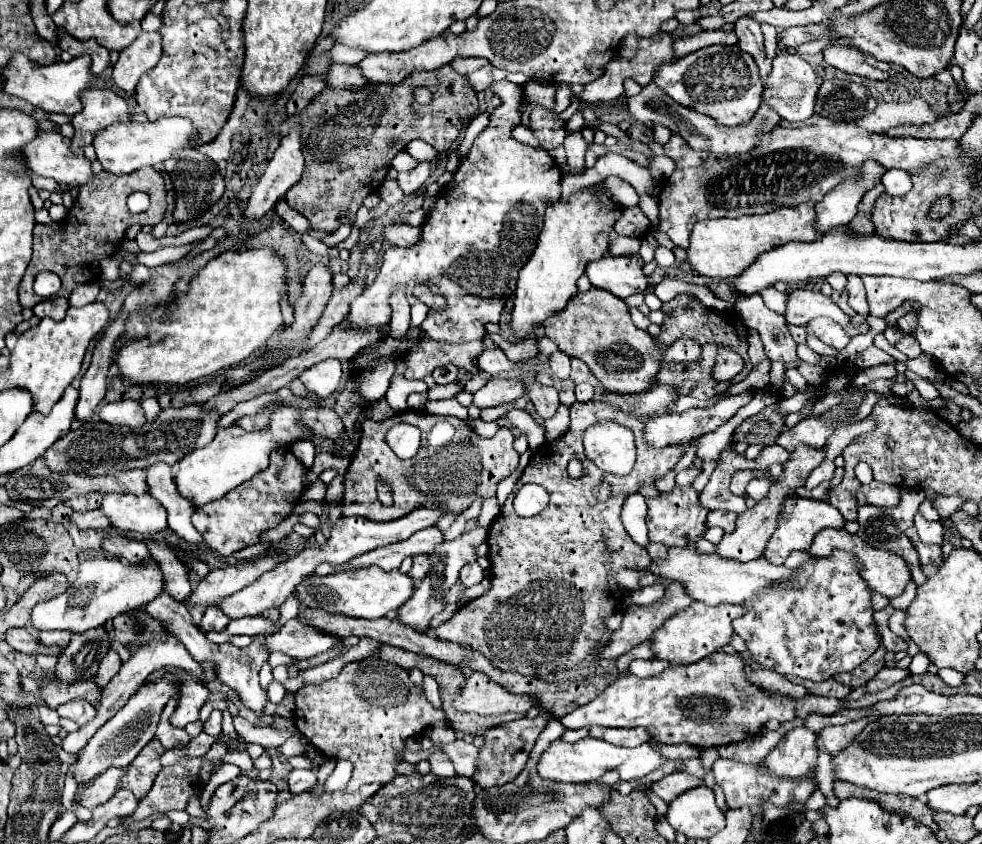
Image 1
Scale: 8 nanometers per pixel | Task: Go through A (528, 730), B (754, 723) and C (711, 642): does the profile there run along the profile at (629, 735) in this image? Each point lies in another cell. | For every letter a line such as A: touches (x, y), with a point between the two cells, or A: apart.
A: apart
B: touches (623, 727)
C: apart

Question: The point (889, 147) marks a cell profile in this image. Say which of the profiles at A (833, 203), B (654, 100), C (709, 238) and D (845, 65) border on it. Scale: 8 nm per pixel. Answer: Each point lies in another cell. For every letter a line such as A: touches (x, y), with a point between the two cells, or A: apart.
A: touches (852, 178)
B: touches (726, 155)
C: touches (742, 215)
D: apart

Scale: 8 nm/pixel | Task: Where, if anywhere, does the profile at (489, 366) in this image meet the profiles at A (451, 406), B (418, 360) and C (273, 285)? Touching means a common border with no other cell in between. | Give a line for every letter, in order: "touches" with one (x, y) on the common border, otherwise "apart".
A: apart
B: touches (480, 355)
C: apart

